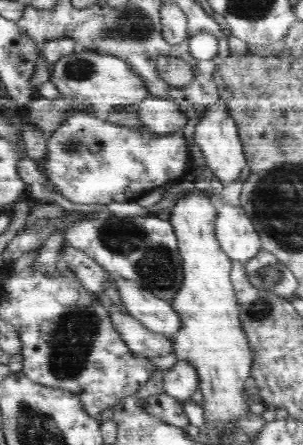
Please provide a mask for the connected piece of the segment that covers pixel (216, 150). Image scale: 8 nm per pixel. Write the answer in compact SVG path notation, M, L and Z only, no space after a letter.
M220 101L205 105L205 116L200 119L194 130L194 141L199 145L205 159L206 165L211 168L213 175L221 181L222 185L233 185L237 183L243 167L247 165L241 138L238 136L237 124L231 118L227 106Z

